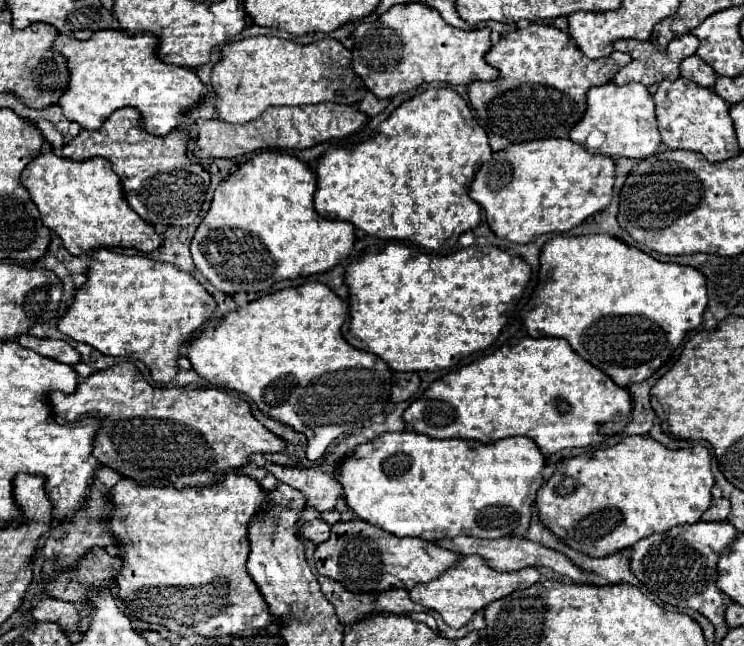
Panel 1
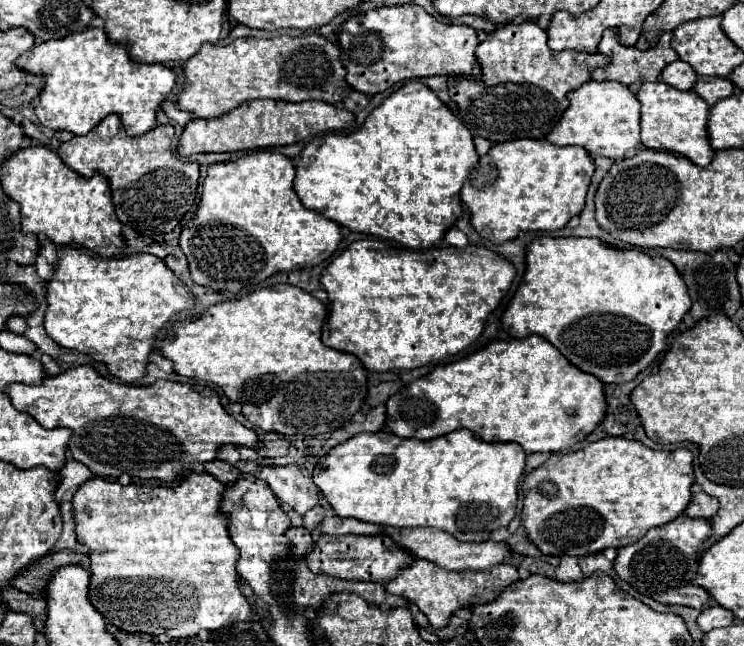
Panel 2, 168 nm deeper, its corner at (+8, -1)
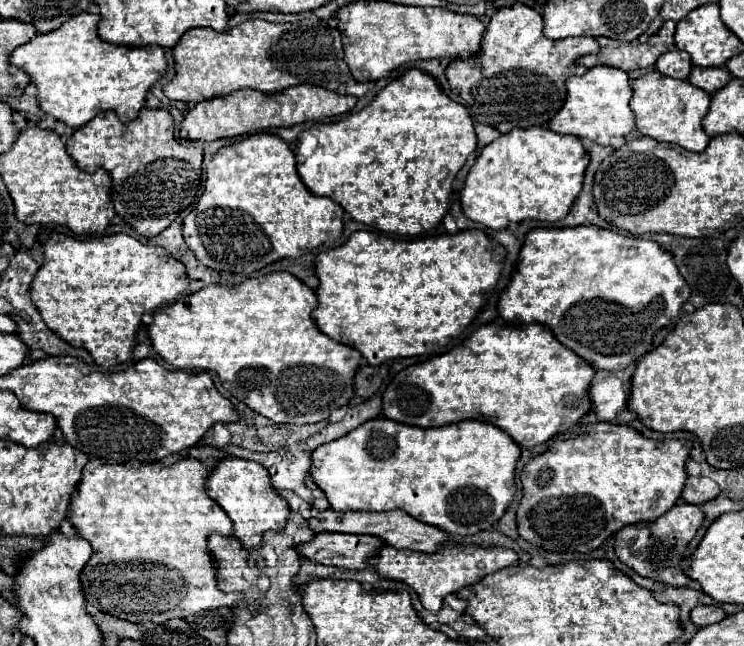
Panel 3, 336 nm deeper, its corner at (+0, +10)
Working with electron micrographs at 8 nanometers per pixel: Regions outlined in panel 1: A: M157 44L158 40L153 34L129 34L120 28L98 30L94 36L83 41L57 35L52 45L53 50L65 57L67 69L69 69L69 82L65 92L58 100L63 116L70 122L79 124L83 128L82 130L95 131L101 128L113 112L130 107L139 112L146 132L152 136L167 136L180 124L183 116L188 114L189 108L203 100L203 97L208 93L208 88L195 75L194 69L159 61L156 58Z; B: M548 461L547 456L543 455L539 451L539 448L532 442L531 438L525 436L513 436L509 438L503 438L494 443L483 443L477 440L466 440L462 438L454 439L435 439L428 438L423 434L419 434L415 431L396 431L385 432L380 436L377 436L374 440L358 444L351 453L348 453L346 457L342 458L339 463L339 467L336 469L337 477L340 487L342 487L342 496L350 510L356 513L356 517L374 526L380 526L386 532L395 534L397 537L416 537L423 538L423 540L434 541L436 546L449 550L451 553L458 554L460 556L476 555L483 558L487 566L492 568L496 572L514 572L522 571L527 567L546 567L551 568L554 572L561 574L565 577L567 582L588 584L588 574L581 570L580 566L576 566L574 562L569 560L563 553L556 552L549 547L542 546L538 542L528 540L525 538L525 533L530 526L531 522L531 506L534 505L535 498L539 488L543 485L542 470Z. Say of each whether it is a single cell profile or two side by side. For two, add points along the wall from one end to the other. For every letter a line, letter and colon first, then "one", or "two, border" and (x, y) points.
A: one
B: two, border (524, 537), (506, 535), (498, 538), (481, 538), (456, 535), (433, 540)

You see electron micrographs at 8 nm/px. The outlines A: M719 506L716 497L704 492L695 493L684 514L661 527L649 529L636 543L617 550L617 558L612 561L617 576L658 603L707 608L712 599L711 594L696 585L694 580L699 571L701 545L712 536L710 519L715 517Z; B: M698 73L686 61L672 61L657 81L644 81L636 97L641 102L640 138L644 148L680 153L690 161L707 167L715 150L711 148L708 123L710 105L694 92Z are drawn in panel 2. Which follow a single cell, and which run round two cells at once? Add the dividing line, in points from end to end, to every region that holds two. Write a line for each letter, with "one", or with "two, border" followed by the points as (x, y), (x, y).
A: two, border (683, 514), (696, 518), (709, 520)
B: two, border (660, 80), (676, 88), (693, 90)

